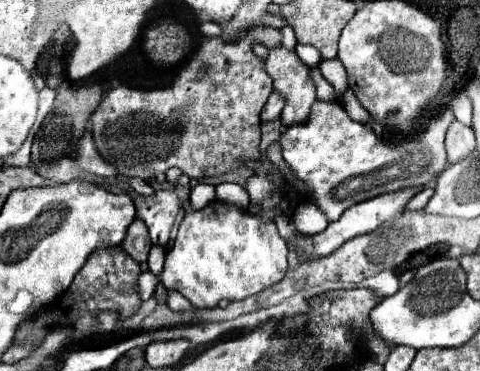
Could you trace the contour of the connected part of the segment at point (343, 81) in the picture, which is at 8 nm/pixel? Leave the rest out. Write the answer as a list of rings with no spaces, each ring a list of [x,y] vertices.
[[[338,59],[322,61],[322,63],[320,63],[320,71],[322,71],[322,77],[324,77],[330,85],[334,85],[338,91],[346,91],[346,87],[348,87],[348,77],[346,77],[344,65],[342,65]]]

